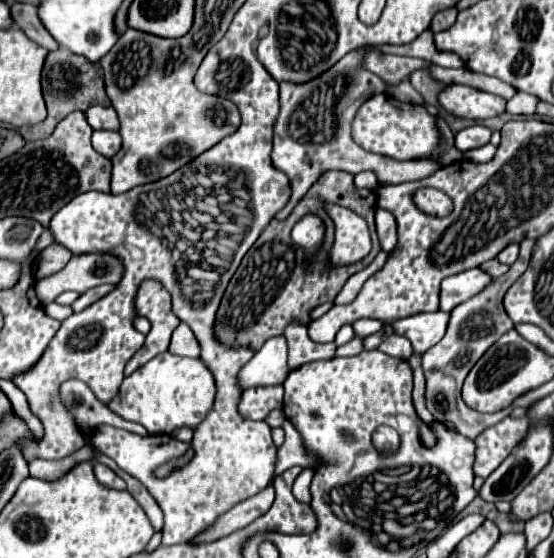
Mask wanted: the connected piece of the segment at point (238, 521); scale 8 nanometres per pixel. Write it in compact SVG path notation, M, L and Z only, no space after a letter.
M266 486L258 494L232 506L228 510L228 514L222 514L218 524L214 524L214 528L210 528L210 532L206 532L206 536L198 536L198 542L212 542L222 536L228 536L230 532L236 532L236 528L244 528L246 524L250 524L252 520L262 516L270 508L272 500L274 500L274 488Z

